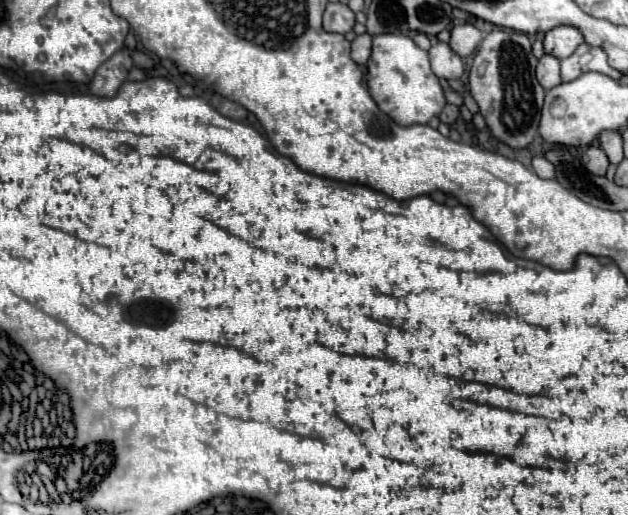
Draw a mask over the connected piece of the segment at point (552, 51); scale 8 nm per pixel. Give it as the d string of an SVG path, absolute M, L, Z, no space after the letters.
M560 25L560 27L554 27L546 33L544 37L544 51L548 55L554 55L558 59L566 59L570 57L576 47L584 41L580 29L576 27L568 27L568 25Z

